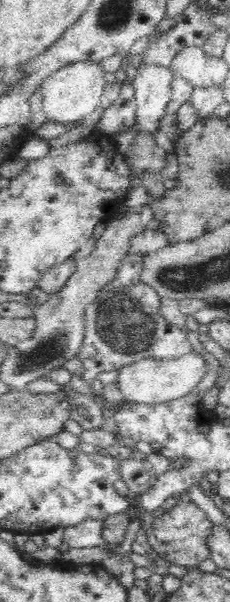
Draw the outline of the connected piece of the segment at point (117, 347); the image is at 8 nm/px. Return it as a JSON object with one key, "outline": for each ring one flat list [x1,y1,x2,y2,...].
{"outline":[[126,255,118,279,109,284,86,311,86,338,80,353,80,379,91,385,102,371,112,371,145,358,168,362,193,353,184,330,170,326,160,316,160,297,138,279,142,256]]}

